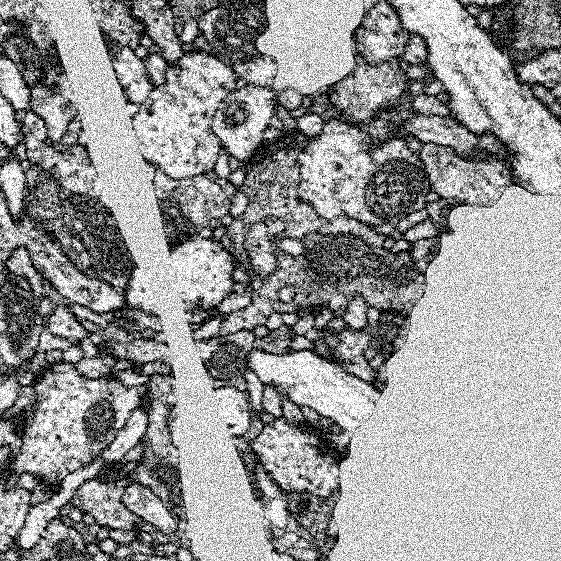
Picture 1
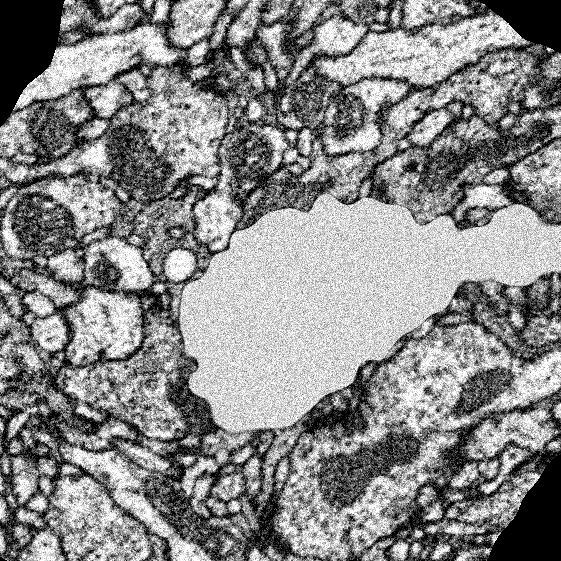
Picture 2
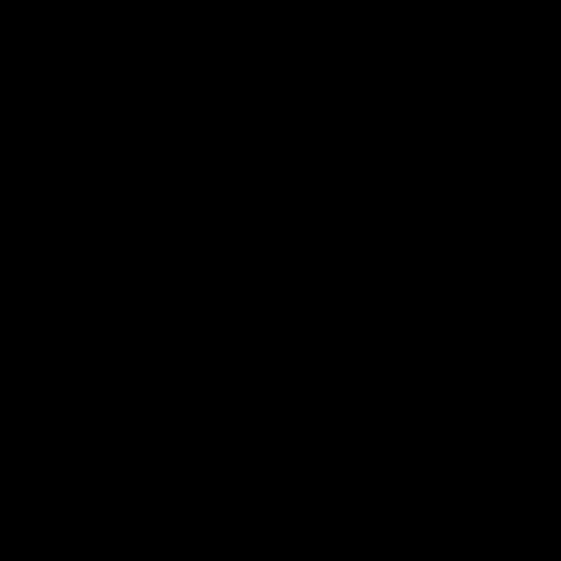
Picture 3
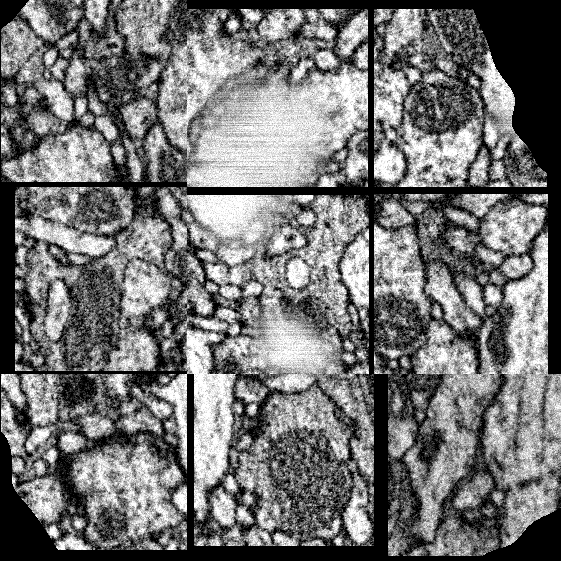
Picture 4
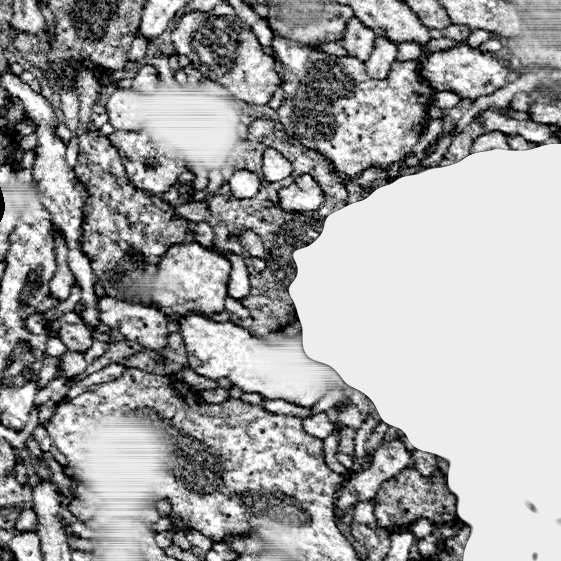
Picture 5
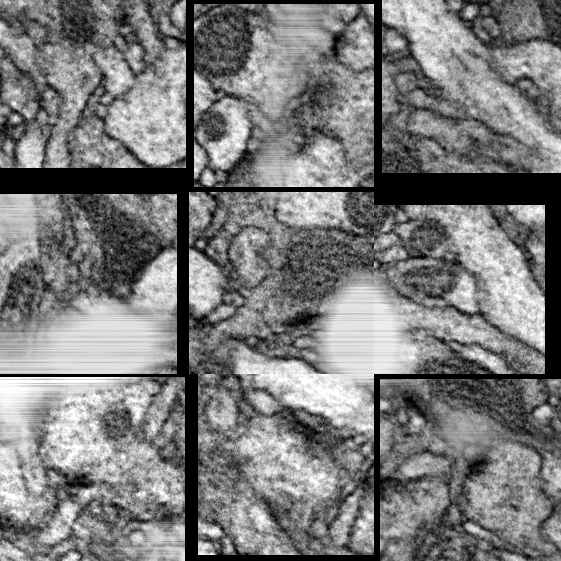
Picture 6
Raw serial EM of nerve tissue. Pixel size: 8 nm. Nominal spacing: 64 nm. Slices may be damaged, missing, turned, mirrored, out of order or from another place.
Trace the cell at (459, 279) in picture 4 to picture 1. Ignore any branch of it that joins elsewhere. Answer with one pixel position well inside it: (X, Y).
(426, 105)

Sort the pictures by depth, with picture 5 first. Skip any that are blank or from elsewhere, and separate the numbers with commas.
5, 2, 6, 1, 4

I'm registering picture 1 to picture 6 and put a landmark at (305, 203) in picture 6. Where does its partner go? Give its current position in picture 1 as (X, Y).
(326, 191)

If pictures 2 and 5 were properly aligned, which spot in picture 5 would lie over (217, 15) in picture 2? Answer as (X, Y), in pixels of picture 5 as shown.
(482, 96)

